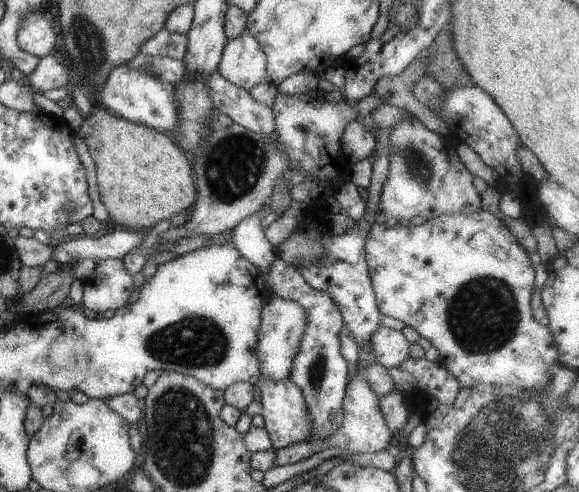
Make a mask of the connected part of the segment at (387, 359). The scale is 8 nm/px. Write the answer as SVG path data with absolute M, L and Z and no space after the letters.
M379 324L373 331L370 342L371 356L377 364L391 368L409 358L409 344L401 331Z

